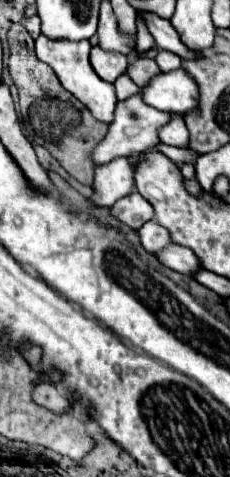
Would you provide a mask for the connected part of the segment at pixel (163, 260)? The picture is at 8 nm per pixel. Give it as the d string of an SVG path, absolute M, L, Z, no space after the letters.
M168 244L166 248L162 248L160 252L154 254L158 258L158 262L170 270L176 270L180 274L194 274L194 268L198 266L198 258L194 256L194 252L190 252L190 248L178 246L178 244Z

